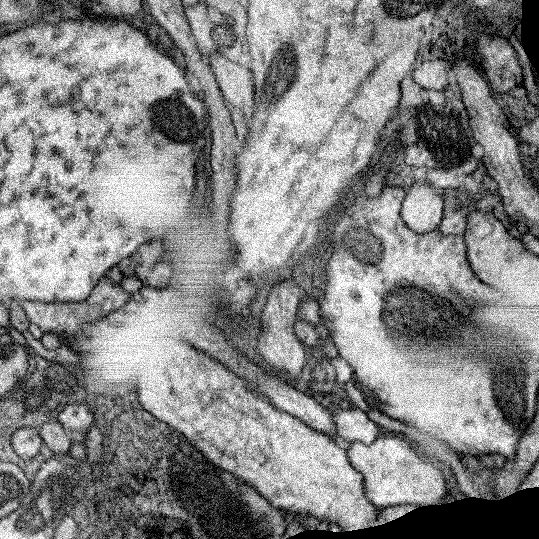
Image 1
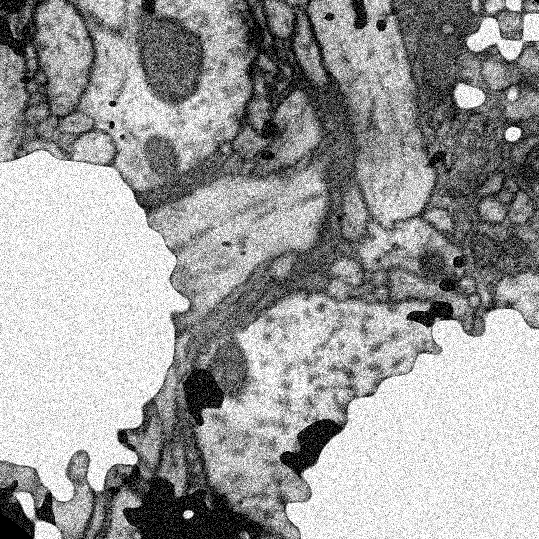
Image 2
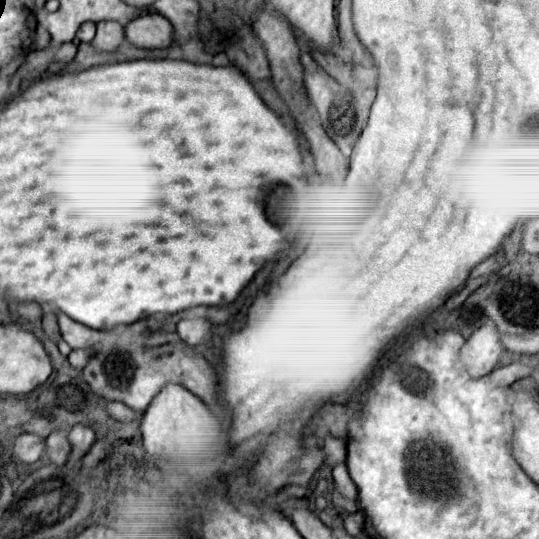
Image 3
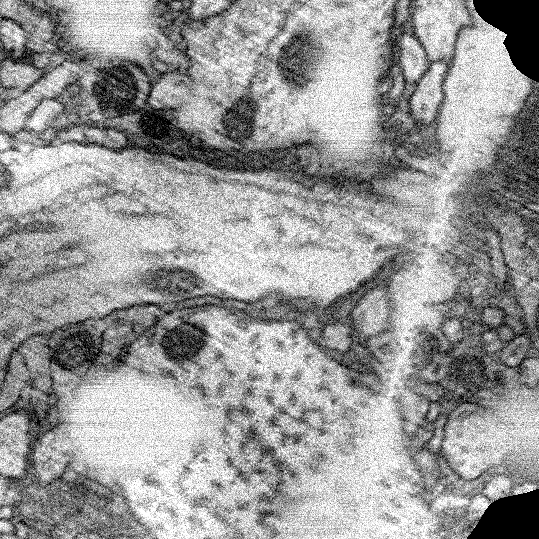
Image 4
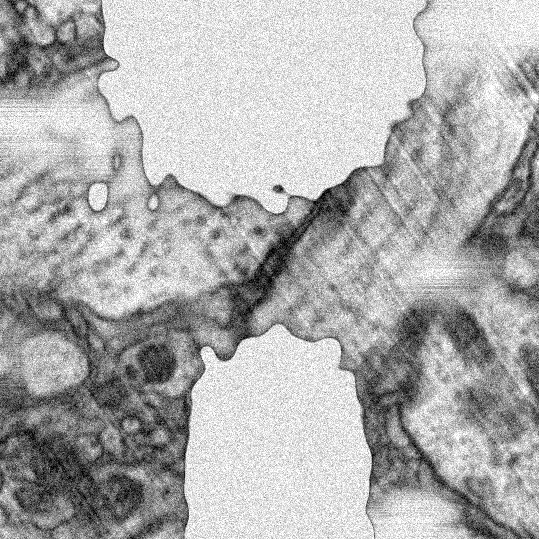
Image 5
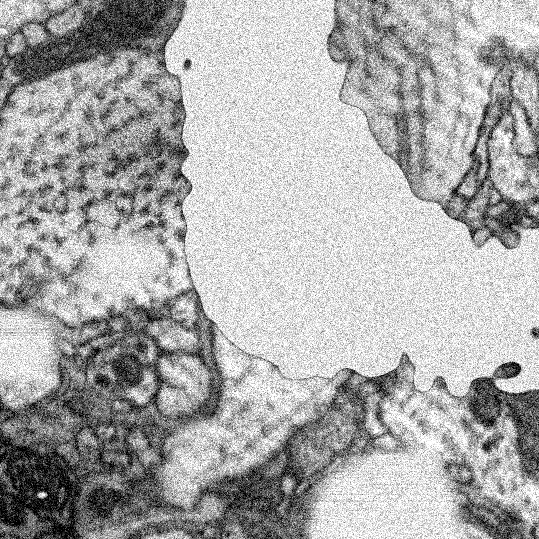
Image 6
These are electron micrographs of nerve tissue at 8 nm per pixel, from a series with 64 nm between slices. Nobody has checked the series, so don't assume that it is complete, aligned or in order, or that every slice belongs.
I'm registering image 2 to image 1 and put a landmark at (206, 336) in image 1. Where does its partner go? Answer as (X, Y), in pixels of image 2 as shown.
(343, 188)

